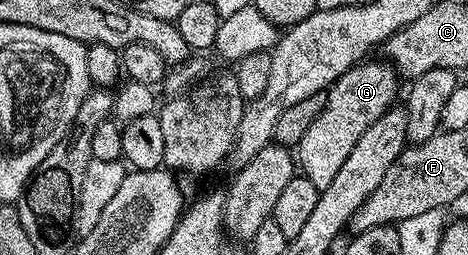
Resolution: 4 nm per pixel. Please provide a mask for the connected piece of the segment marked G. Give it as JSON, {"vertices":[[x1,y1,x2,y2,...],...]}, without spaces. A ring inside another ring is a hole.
{"vertices":[[364,61,350,67,341,77,327,88,327,100,317,113,313,125,305,129,305,137,297,145,297,167,303,176,317,188,325,188,333,176,345,165,345,157,353,153,353,145,361,141,361,133,377,121,386,111,390,111,399,95,401,76,390,62,371,63],[299,151,299,155,298,155]]}

